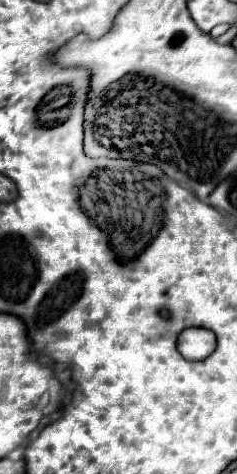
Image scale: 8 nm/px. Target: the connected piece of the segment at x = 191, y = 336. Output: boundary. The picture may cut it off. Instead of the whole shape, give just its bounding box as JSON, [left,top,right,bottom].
[177,329,215,361]

